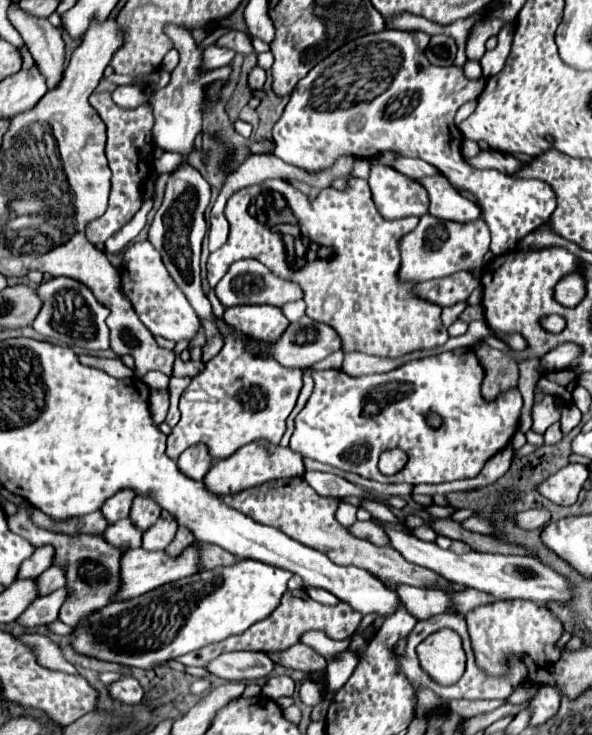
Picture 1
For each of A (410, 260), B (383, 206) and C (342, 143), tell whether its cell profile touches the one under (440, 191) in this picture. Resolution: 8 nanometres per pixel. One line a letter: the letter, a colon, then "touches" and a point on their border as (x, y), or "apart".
A: touches (451, 220)
B: touches (426, 192)
C: touches (448, 180)

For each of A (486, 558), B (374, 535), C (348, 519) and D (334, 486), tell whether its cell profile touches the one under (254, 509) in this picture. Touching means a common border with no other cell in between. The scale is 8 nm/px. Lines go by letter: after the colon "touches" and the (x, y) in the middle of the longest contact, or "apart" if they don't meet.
A: touches (426, 567)
B: touches (367, 540)
C: touches (336, 519)
D: touches (316, 491)

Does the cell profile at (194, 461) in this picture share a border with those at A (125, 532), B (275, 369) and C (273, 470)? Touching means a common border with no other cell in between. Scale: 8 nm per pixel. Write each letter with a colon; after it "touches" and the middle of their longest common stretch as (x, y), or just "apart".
A: apart
B: touches (196, 445)
C: touches (207, 470)

